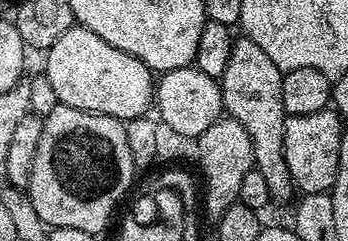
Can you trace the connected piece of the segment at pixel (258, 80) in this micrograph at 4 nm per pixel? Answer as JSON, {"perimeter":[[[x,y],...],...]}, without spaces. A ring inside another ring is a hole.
{"perimeter":[[[243,35],[240,41],[238,38],[232,44],[229,63],[221,78],[226,116],[245,127],[253,143],[254,168],[259,169],[275,201],[283,201],[293,193],[293,182],[285,163],[285,123],[288,115],[281,103],[283,75],[284,70],[279,69],[277,63],[273,63],[273,59],[269,59],[269,55],[257,47],[257,43]]]}

